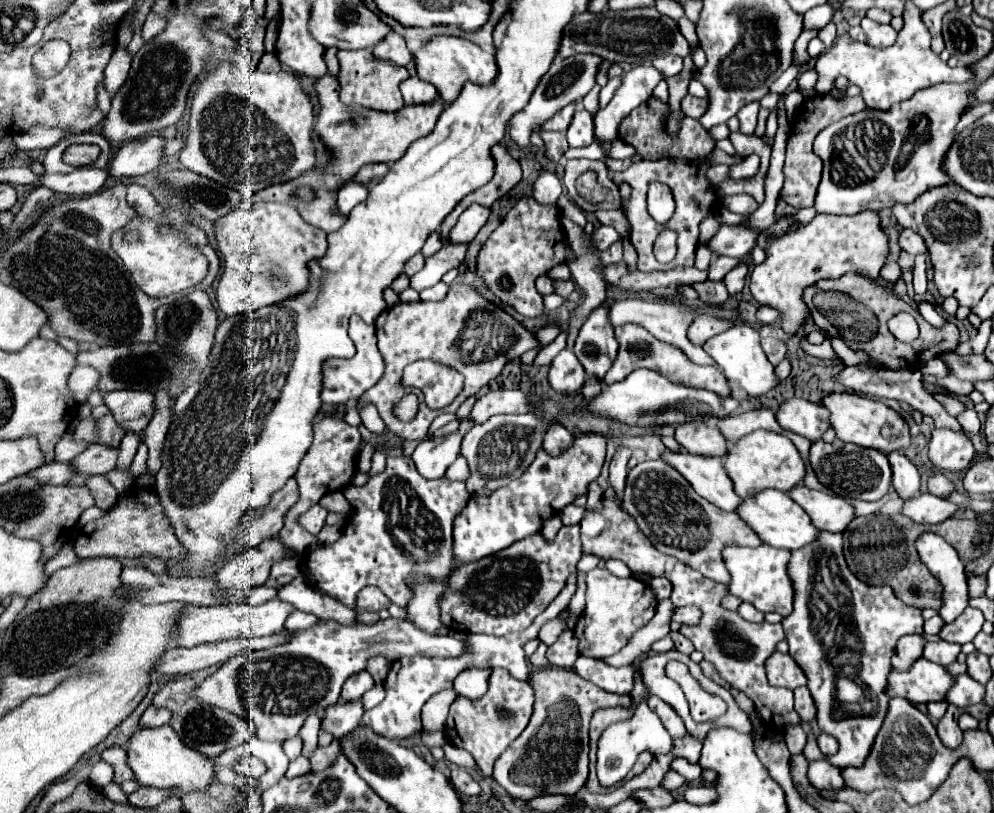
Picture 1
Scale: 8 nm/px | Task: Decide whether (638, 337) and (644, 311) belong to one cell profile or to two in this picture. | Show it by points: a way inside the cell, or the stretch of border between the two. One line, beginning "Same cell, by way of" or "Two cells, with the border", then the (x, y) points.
Two cells, with the border (615, 329), (626, 324), (640, 325), (658, 340), (680, 348), (692, 362), (701, 365), (713, 365)

